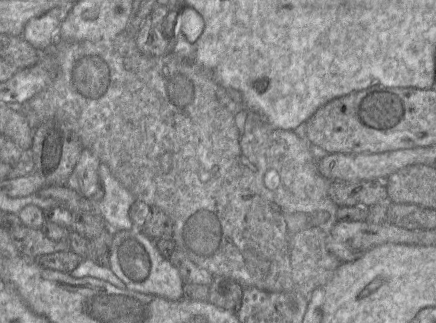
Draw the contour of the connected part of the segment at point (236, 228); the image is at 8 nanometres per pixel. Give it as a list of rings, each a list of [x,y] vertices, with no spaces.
[[[122,32],[110,39],[102,39],[98,41],[80,41],[80,42],[69,42],[62,39],[58,39],[55,41],[50,48],[50,50],[42,51],[49,52],[53,57],[54,62],[54,77],[51,83],[41,92],[35,94],[32,98],[27,100],[21,106],[19,106],[20,110],[26,117],[29,126],[33,129],[33,131],[43,122],[49,119],[57,119],[61,123],[64,123],[69,129],[71,129],[80,139],[83,148],[87,148],[96,155],[101,163],[105,163],[110,168],[112,174],[116,177],[116,179],[126,188],[128,189],[135,197],[136,200],[140,200],[148,204],[150,207],[156,206],[163,210],[173,221],[173,236],[176,247],[181,249],[188,258],[193,261],[196,265],[201,268],[206,269],[213,276],[221,275],[229,277],[238,283],[240,283],[243,288],[244,287],[255,287],[268,292],[294,292],[299,293],[306,297],[309,301],[309,296],[311,293],[327,284],[330,279],[333,277],[335,271],[342,263],[338,258],[336,258],[326,246],[327,238],[333,228],[333,226],[337,223],[338,219],[336,216],[338,206],[331,200],[329,197],[329,188],[331,186],[332,181],[323,177],[318,171],[317,161],[318,157],[326,154],[327,152],[316,151],[314,147],[312,147],[309,142],[305,139],[299,138],[293,130],[282,130],[269,126],[268,124],[259,120],[259,118],[247,108],[247,106],[242,101],[242,97],[240,92],[234,89],[226,89],[219,85],[208,73],[208,71],[204,70],[200,66],[186,59],[179,57],[174,52],[170,52],[164,56],[153,57],[143,54],[136,45],[135,37],[130,36],[126,32]]]

